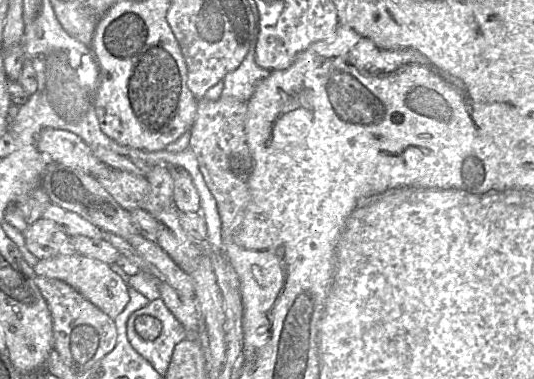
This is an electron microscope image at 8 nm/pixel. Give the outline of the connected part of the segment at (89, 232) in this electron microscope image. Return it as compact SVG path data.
M50 203L45 210L42 218L54 221L70 237L82 235L93 239L104 239L104 233L106 232L78 214L65 210L52 203Z

